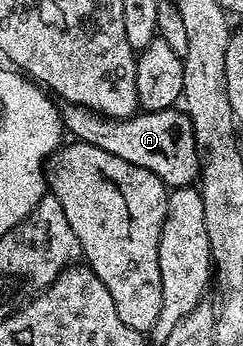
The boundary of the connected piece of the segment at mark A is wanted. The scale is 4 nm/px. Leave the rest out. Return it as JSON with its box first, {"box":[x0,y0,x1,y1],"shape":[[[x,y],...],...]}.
{"box":[61,104,201,187],"shape":[[[64,104],[61,116],[64,130],[74,140],[101,147],[101,151],[109,151],[109,155],[125,159],[125,163],[145,167],[145,171],[157,175],[168,187],[187,187],[194,182],[191,181],[194,177],[196,180],[200,176],[201,162],[191,119],[186,112],[179,110],[178,113],[177,110],[172,107],[156,113],[139,111],[133,117],[106,117],[104,113],[95,113],[80,105]]]}

